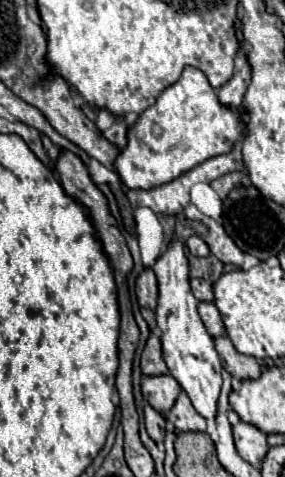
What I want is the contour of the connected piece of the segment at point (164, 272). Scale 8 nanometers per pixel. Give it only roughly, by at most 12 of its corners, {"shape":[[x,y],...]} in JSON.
{"shape":[[184,241],[152,271],[164,361],[206,419],[222,363],[190,291]]}

